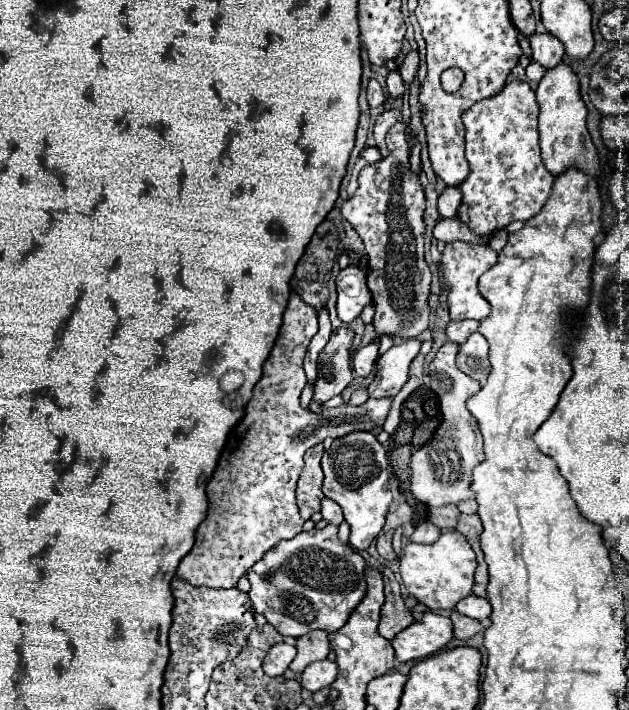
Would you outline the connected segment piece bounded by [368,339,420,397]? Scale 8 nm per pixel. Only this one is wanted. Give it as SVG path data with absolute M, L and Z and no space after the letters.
M406 339L390 347L376 361L374 381L368 385L370 397L394 397L408 379L408 367L420 351L418 339Z

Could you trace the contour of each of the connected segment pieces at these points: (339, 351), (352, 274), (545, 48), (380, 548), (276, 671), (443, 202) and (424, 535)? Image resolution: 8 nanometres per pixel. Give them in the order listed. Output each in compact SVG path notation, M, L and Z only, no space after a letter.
M340 327L332 331L330 341L318 355L318 379L314 385L314 399L326 403L334 395L340 395L352 381L350 355L352 355L354 331Z
M352 265L342 269L336 277L336 291L336 313L344 323L354 321L362 313L362 309L372 301L366 285L366 273Z
M550 33L532 35L530 47L532 47L532 53L534 53L534 61L538 61L546 69L560 65L562 59L564 59L564 45L556 37L552 37Z
M392 531L378 535L378 539L376 539L376 551L378 551L380 557L386 559L386 561L394 561L394 559L398 559L396 551L392 549Z
M278 643L274 647L270 647L268 655L264 657L264 673L270 677L278 677L284 675L284 671L288 669L288 665L292 663L292 659L296 657L296 649L292 645L286 643Z
M446 187L440 195L438 195L438 213L442 219L446 217L456 217L458 207L462 203L462 193L458 187Z
M424 521L422 525L416 527L410 541L414 541L414 543L434 543L438 537L440 537L440 529L434 523Z

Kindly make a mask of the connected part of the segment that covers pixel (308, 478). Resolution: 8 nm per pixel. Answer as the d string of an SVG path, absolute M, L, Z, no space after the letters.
M314 445L304 453L304 469L300 473L298 487L296 487L296 499L304 521L308 521L312 513L320 511L320 503L324 499L324 493L322 493L324 473L320 467L322 453L324 453L322 445Z

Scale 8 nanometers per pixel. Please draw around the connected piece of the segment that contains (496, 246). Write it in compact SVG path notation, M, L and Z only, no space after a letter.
M504 229L495 232L488 245L494 251L500 252L508 241L508 235L509 233L507 233Z

